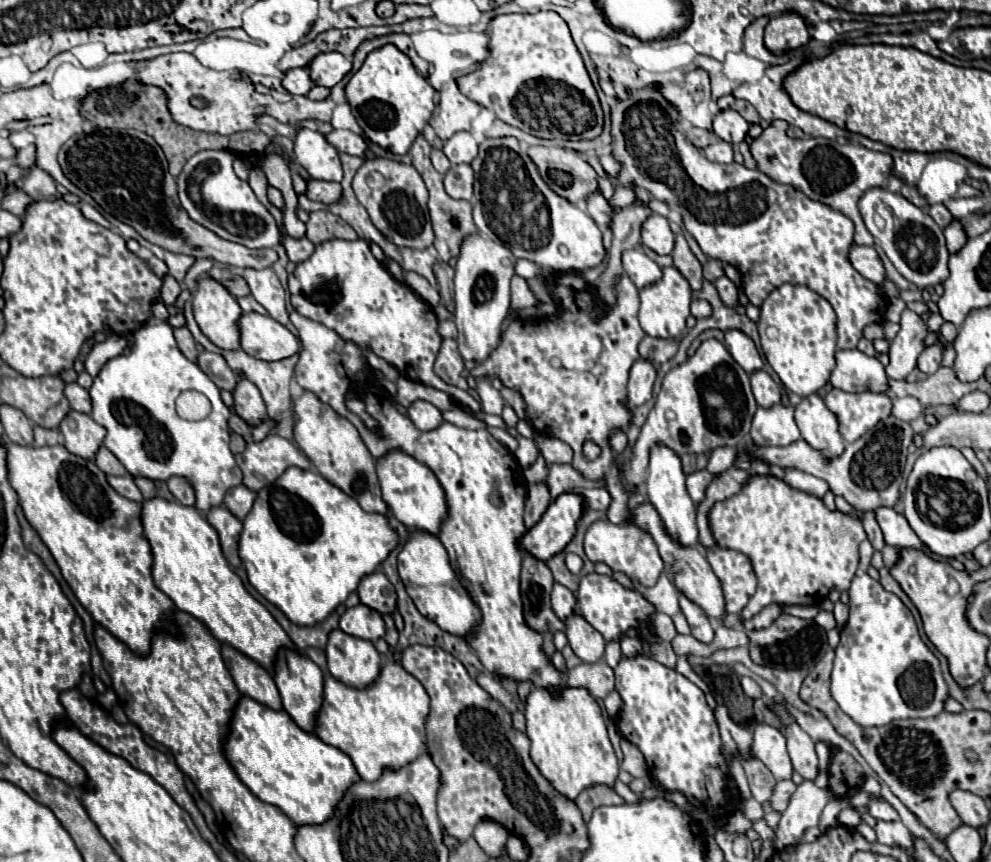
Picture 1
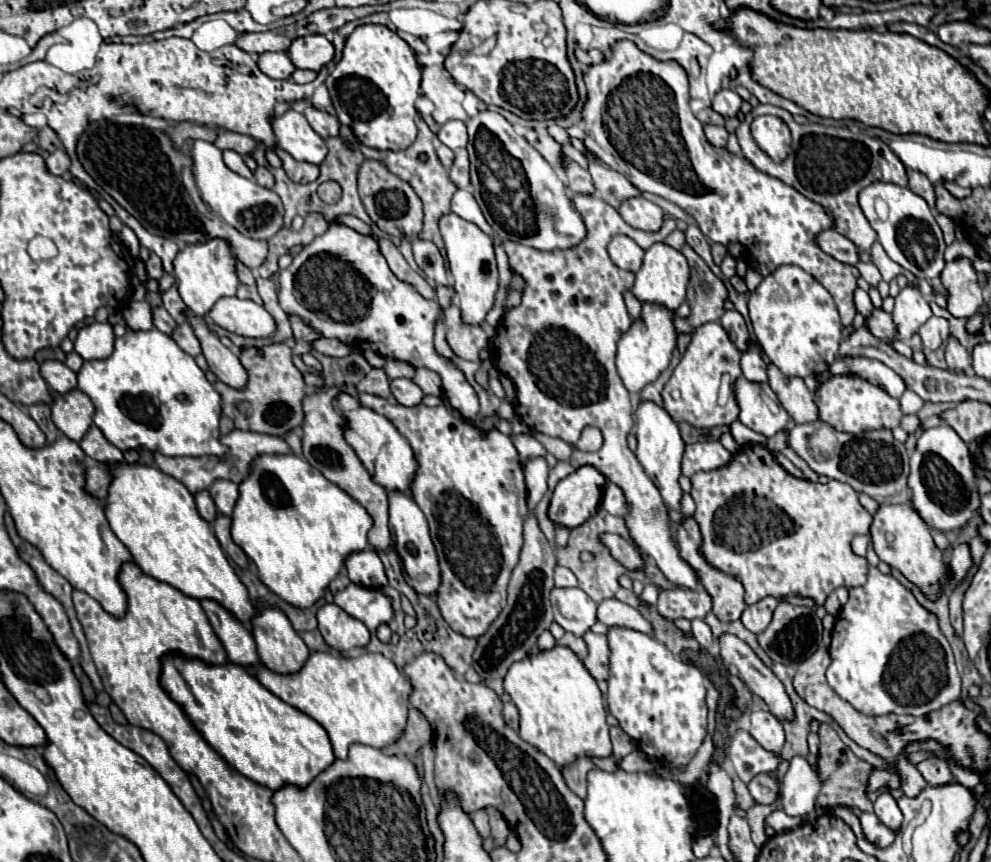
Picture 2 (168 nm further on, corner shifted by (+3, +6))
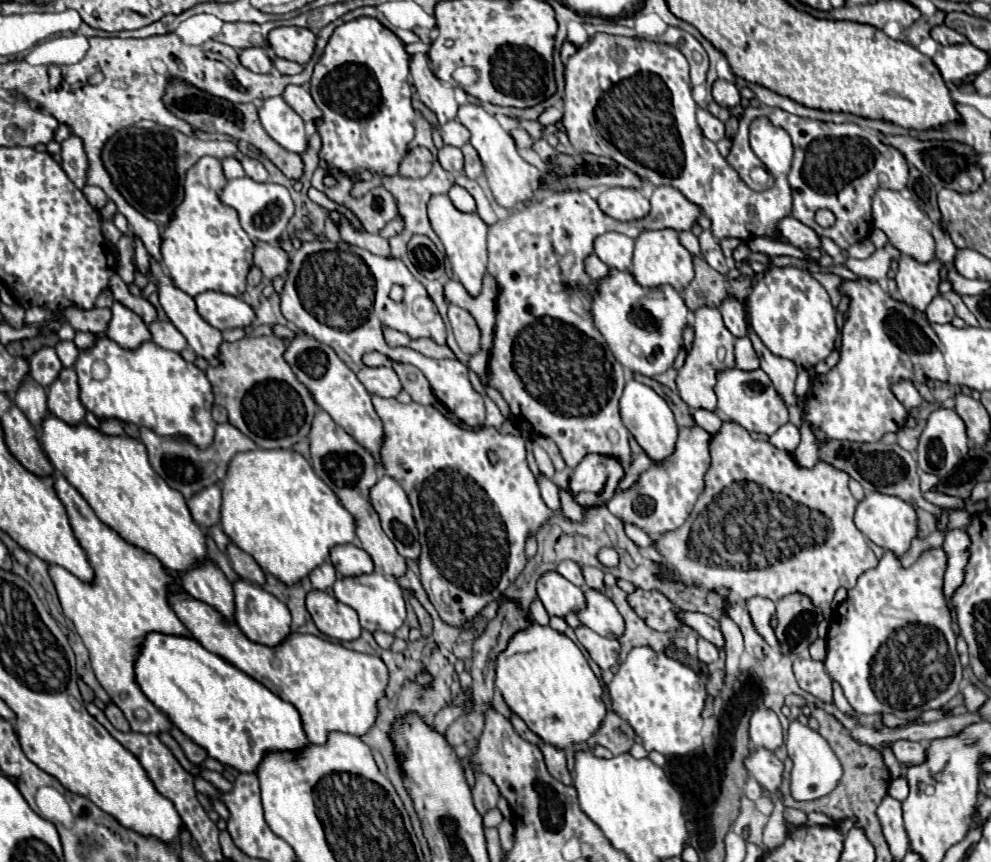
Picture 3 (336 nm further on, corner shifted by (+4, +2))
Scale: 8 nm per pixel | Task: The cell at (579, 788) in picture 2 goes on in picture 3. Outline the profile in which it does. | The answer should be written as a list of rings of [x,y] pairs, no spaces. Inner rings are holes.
[[[544,744],[540,750],[544,752],[544,764],[546,764],[548,772],[556,780],[560,780],[564,784],[572,784],[572,774],[566,768],[566,754],[564,754],[564,750],[560,750],[560,748],[552,746],[552,744]]]

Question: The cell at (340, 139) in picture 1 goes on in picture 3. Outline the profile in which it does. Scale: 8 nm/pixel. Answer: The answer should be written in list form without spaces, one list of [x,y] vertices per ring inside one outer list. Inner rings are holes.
[[[288,84],[282,92],[282,98],[302,116],[304,122],[314,122],[320,118],[320,110],[316,110],[316,104],[312,102],[312,96],[302,86]]]

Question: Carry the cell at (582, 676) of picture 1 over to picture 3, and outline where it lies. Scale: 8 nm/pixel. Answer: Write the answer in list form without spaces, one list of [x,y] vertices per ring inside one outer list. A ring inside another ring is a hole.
[[[584,624],[578,626],[574,632],[576,632],[580,644],[588,650],[590,658],[592,658],[602,670],[608,670],[608,668],[612,668],[612,666],[618,662],[620,650],[622,650],[622,644],[620,644],[618,638],[604,638],[604,636],[596,634],[594,630],[586,628]]]

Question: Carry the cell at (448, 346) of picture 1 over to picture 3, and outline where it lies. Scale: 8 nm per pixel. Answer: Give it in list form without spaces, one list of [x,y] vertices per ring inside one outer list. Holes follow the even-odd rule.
[[[450,304],[448,306],[448,322],[452,326],[452,332],[456,336],[460,350],[468,356],[476,354],[476,350],[480,350],[480,330],[478,330],[472,314],[456,304]]]

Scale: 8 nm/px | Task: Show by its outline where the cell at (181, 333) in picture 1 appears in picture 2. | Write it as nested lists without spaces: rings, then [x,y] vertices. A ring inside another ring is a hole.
[[[155,308],[153,310],[153,322],[163,334],[173,334],[177,328],[177,322],[167,314],[165,308]]]

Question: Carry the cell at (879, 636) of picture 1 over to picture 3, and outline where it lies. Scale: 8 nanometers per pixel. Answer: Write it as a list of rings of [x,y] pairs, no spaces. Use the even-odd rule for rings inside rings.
[[[930,548],[926,550],[910,568],[904,568],[900,558],[890,552],[884,550],[884,556],[880,558],[880,564],[872,570],[866,570],[864,574],[860,574],[858,582],[854,588],[848,590],[848,598],[832,612],[830,618],[830,628],[828,628],[828,658],[824,662],[828,674],[842,686],[842,692],[846,696],[846,700],[850,702],[850,706],[860,712],[860,714],[894,714],[900,720],[914,720],[918,714],[922,714],[924,710],[932,710],[932,708],[940,708],[944,706],[948,700],[952,700],[958,692],[960,692],[960,682],[962,682],[962,664],[956,652],[956,634],[952,630],[952,616],[950,616],[950,608],[946,604],[946,596],[944,596],[944,570],[946,570],[946,562],[948,556],[942,548]]]

